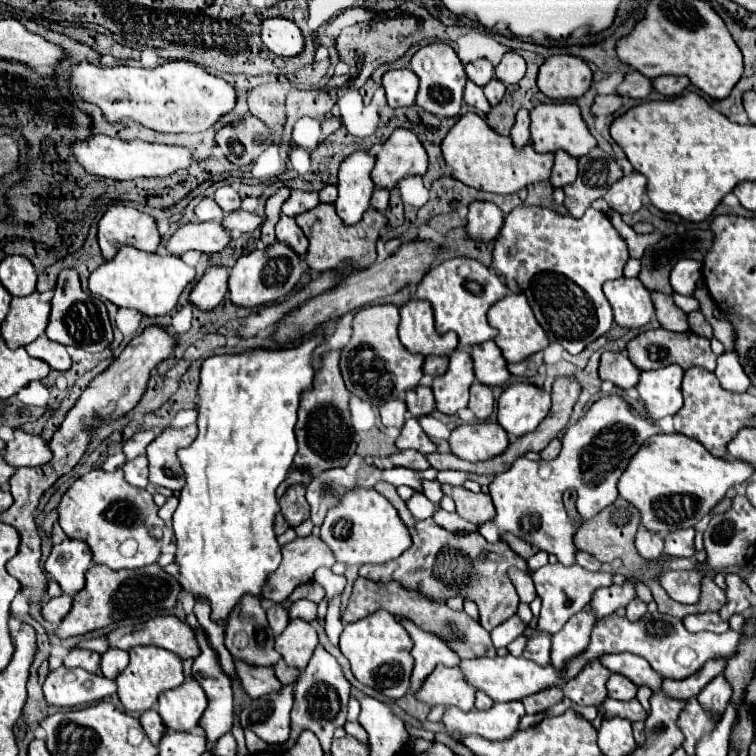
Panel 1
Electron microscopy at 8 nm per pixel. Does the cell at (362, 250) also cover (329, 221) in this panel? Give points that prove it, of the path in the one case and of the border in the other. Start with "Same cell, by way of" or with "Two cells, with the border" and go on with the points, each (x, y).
Same cell, by way of (345, 250)

